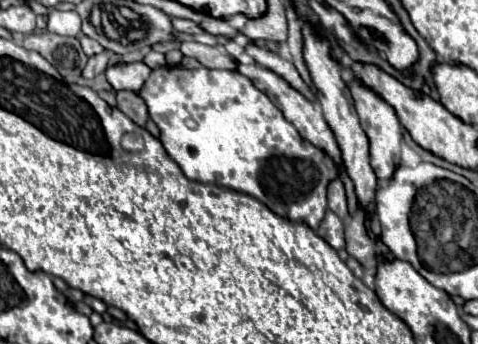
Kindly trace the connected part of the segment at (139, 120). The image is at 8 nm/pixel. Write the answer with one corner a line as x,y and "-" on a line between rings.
117,91
117,107
137,125
145,125
149,115
143,99
133,91

